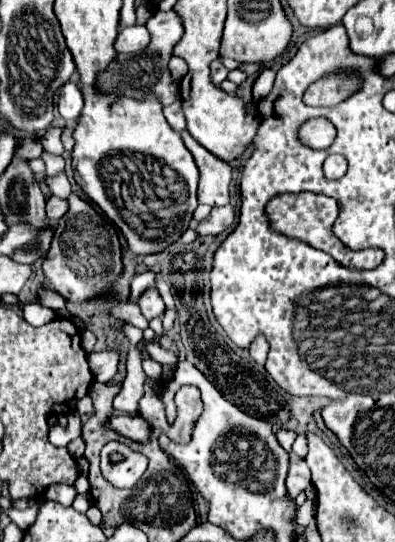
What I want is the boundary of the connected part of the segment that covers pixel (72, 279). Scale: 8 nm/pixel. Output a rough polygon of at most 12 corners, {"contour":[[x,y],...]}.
{"contour":[[70,194],[42,270],[68,302],[110,300],[116,228]]}

